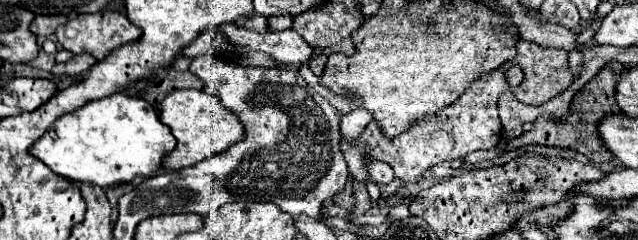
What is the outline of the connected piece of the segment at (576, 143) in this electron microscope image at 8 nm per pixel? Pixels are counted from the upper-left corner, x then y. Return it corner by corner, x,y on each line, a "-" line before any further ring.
602,68
590,82
586,82
578,94
574,94
572,102
570,102
570,116
562,118
560,124
552,126
556,128
556,134
546,134
548,132
548,116
540,116
534,120
534,128
530,132
524,132
520,138
512,140
502,152
510,152
516,150
520,146
530,146
530,144
544,144
544,146
554,146
554,148
570,148
576,150
580,154
584,154
590,162
600,164
600,162
608,162
614,158
614,154
604,146
600,134
598,134
598,124
600,120
604,120
610,114
618,114
618,104
614,98
614,90
616,90
616,74
610,68

